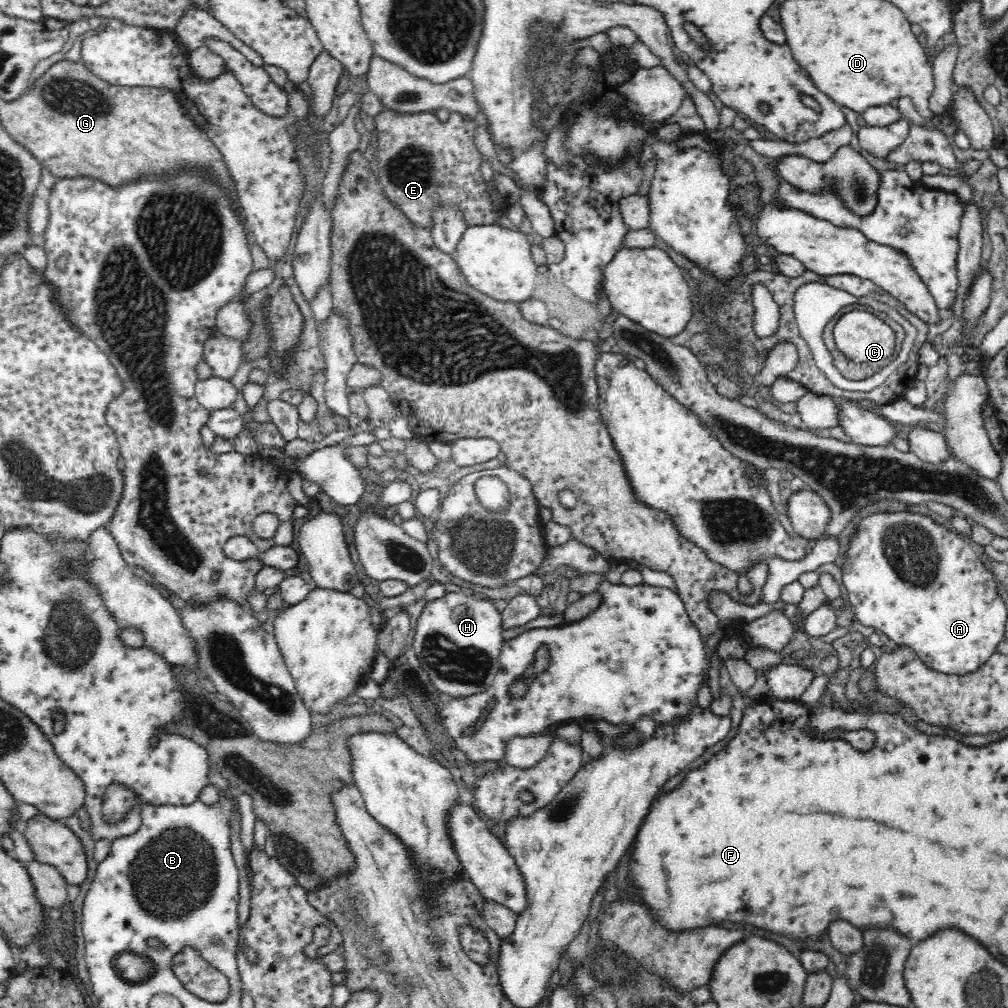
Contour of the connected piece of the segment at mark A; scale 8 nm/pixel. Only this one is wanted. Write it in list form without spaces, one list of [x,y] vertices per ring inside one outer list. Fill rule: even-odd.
[[[903,510],[864,517],[850,537],[843,562],[841,578],[856,618],[864,626],[882,630],[897,645],[914,650],[929,668],[948,675],[975,672],[1005,640],[1007,610],[996,589],[994,574],[984,566],[968,541],[928,515]]]

